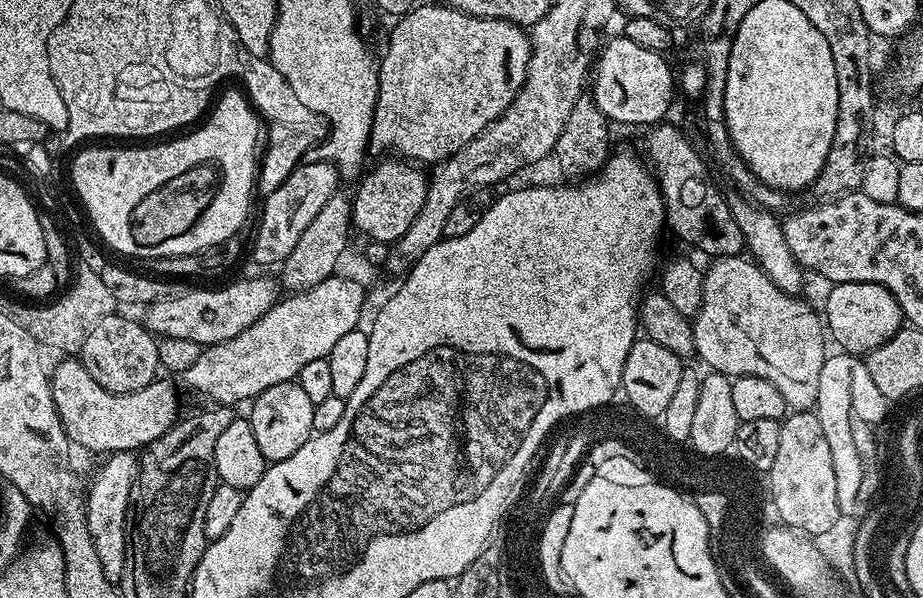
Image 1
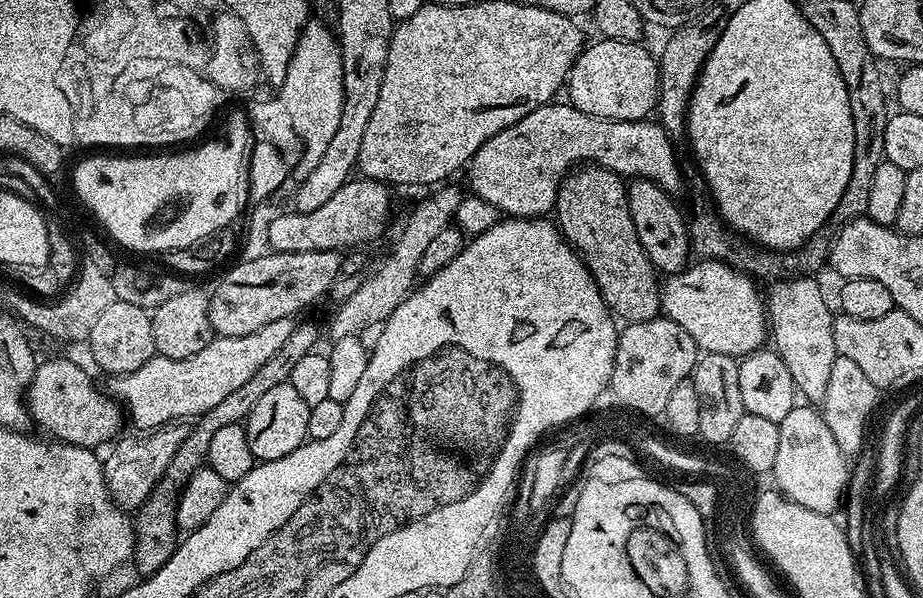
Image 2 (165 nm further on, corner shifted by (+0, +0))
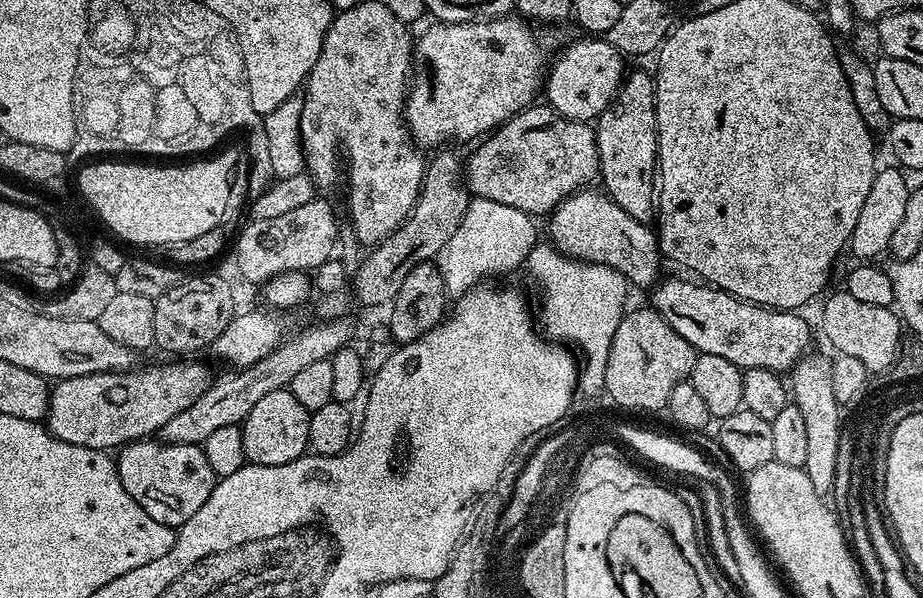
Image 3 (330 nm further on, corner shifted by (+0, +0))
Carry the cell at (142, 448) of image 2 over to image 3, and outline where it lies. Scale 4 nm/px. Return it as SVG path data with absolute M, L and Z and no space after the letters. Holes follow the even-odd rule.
M324 320L321 324L312 324L309 328L301 330L297 336L281 341L266 358L254 362L248 368L229 371L229 376L217 379L182 414L174 414L170 422L162 430L162 440L166 444L199 444L203 446L206 438L214 434L221 426L243 425L245 418L254 410L254 405L266 398L266 394L274 394L274 390L287 388L294 377L305 366L311 366L314 362L331 360L339 348L349 347L353 330L353 321L348 320Z

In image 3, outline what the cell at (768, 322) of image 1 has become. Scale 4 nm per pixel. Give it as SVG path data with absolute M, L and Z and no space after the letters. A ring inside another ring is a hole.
M581 190L567 196L551 212L547 217L547 239L565 256L584 260L587 264L610 266L625 276L629 285L651 289L661 275L662 257L657 233L653 229L651 232L645 221L630 218L630 214L626 214L626 210L622 210L622 206L614 203L603 191L590 191Z

